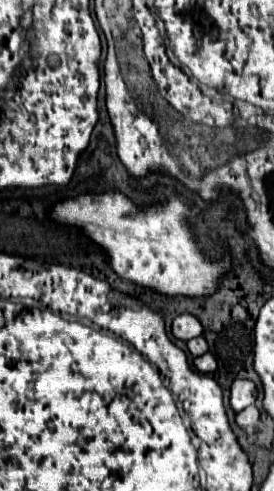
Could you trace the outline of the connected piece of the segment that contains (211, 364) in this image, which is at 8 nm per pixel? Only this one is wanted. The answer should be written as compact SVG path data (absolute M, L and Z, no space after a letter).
M208 352L208 354L202 354L198 358L194 358L194 366L200 370L200 372L214 372L218 368L218 362L216 358Z

